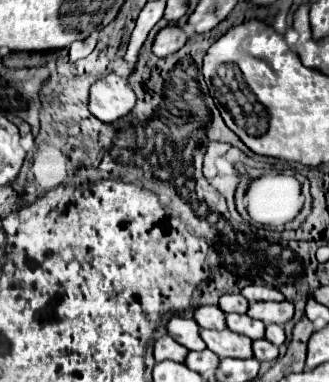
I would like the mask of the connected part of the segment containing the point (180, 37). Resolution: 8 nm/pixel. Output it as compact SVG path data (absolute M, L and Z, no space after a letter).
M166 26L162 28L156 38L154 38L154 46L152 46L152 52L158 56L158 58L166 58L174 52L178 52L184 44L186 44L188 36L184 34L182 28L178 26Z

